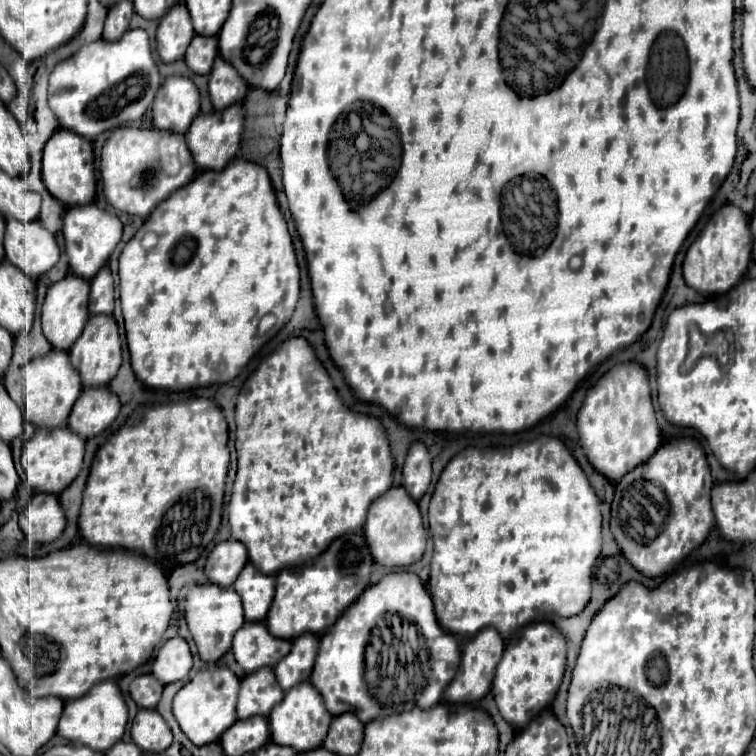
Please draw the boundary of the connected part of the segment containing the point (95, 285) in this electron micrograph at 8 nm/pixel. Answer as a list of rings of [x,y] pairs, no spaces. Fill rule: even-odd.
[[[102,267],[90,281],[90,315],[112,315],[114,311],[114,279],[108,267]]]

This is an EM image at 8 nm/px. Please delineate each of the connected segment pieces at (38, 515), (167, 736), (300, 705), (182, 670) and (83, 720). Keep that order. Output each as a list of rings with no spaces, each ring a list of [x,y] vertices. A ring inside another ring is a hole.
[[[36,493],[28,503],[28,507],[20,513],[18,525],[26,541],[32,541],[32,543],[56,541],[66,527],[66,517],[58,497]]]
[[[138,709],[132,721],[132,741],[144,753],[164,753],[172,745],[172,731],[156,709]]]
[[[300,683],[296,687],[292,687],[284,695],[280,707],[274,707],[268,717],[272,743],[292,747],[296,753],[312,751],[312,747],[320,747],[324,743],[324,735],[328,733],[330,721],[332,721],[332,715],[328,715],[324,701],[320,699],[320,693],[310,683]]]
[[[174,637],[160,647],[152,665],[152,675],[156,675],[156,679],[162,685],[168,685],[186,679],[190,669],[192,669],[192,655],[188,643],[182,637]]]
[[[102,681],[98,685],[94,685],[88,695],[68,701],[64,705],[64,713],[60,717],[58,723],[58,735],[78,743],[78,745],[86,745],[92,751],[100,751],[106,753],[114,743],[118,743],[126,731],[126,723],[128,723],[128,709],[126,703],[122,699],[122,693],[116,685],[116,681]]]

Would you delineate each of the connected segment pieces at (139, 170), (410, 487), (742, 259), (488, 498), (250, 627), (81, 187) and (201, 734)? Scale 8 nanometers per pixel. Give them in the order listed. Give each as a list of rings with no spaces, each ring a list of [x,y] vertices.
[[[120,127],[112,131],[102,147],[100,173],[104,195],[112,207],[130,215],[148,217],[150,211],[172,191],[184,187],[194,179],[196,165],[188,151],[184,135],[158,129]]]
[[[414,443],[402,469],[402,487],[414,501],[420,501],[432,481],[432,459],[424,443]]]
[[[736,205],[720,207],[690,245],[684,259],[684,279],[686,283],[706,295],[722,295],[732,289],[746,273],[752,255],[752,233],[748,215],[744,215]]]
[[[542,441],[542,443],[526,443],[520,447],[508,447],[508,449],[498,449],[496,453],[484,453],[480,449],[468,447],[454,455],[446,469],[442,471],[432,501],[428,509],[428,527],[432,533],[434,541],[434,555],[430,563],[430,581],[428,589],[434,601],[434,611],[438,623],[450,631],[452,635],[476,635],[484,627],[494,627],[502,637],[510,637],[512,631],[524,627],[530,623],[534,617],[544,615],[544,613],[556,613],[560,617],[572,617],[578,615],[586,603],[590,601],[590,583],[592,583],[592,565],[596,557],[600,555],[602,547],[602,513],[600,513],[600,501],[590,487],[584,471],[572,457],[572,453],[566,449],[562,441]]]
[[[244,623],[244,627],[234,635],[232,653],[244,673],[252,673],[262,667],[276,667],[288,651],[290,641],[270,635],[264,623]]]
[[[58,129],[56,135],[46,143],[42,157],[42,179],[50,195],[60,203],[74,207],[80,203],[92,203],[96,193],[96,175],[94,175],[94,153],[92,141],[76,135],[68,129]]]
[[[208,667],[198,671],[196,677],[186,683],[174,697],[174,717],[184,735],[198,747],[204,743],[216,743],[220,735],[236,723],[236,695],[240,681],[228,667]]]

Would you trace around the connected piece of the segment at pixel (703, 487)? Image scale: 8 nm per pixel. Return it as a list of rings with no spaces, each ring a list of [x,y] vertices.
[[[690,437],[666,441],[646,463],[626,473],[622,481],[616,483],[610,529],[628,563],[632,563],[632,567],[636,567],[636,571],[646,577],[662,577],[670,573],[678,563],[682,563],[690,551],[700,547],[714,525],[710,503],[712,487],[714,481],[702,445]]]

